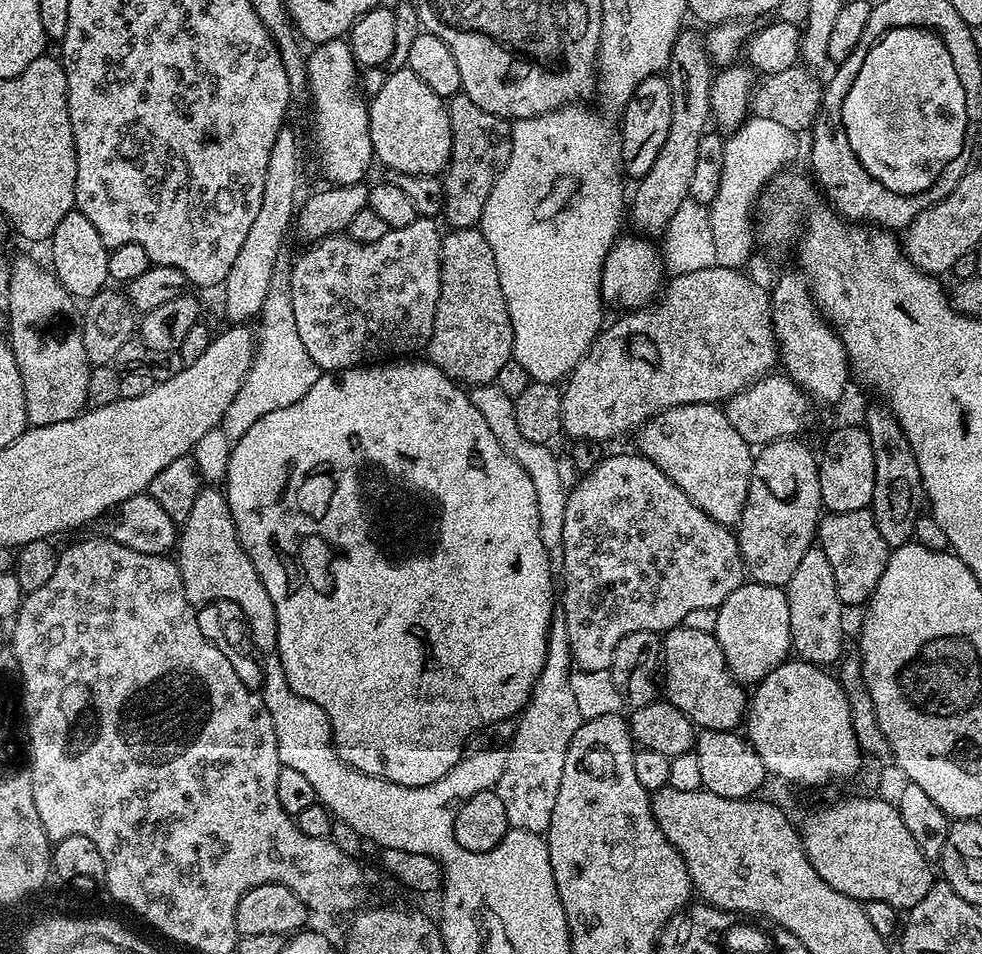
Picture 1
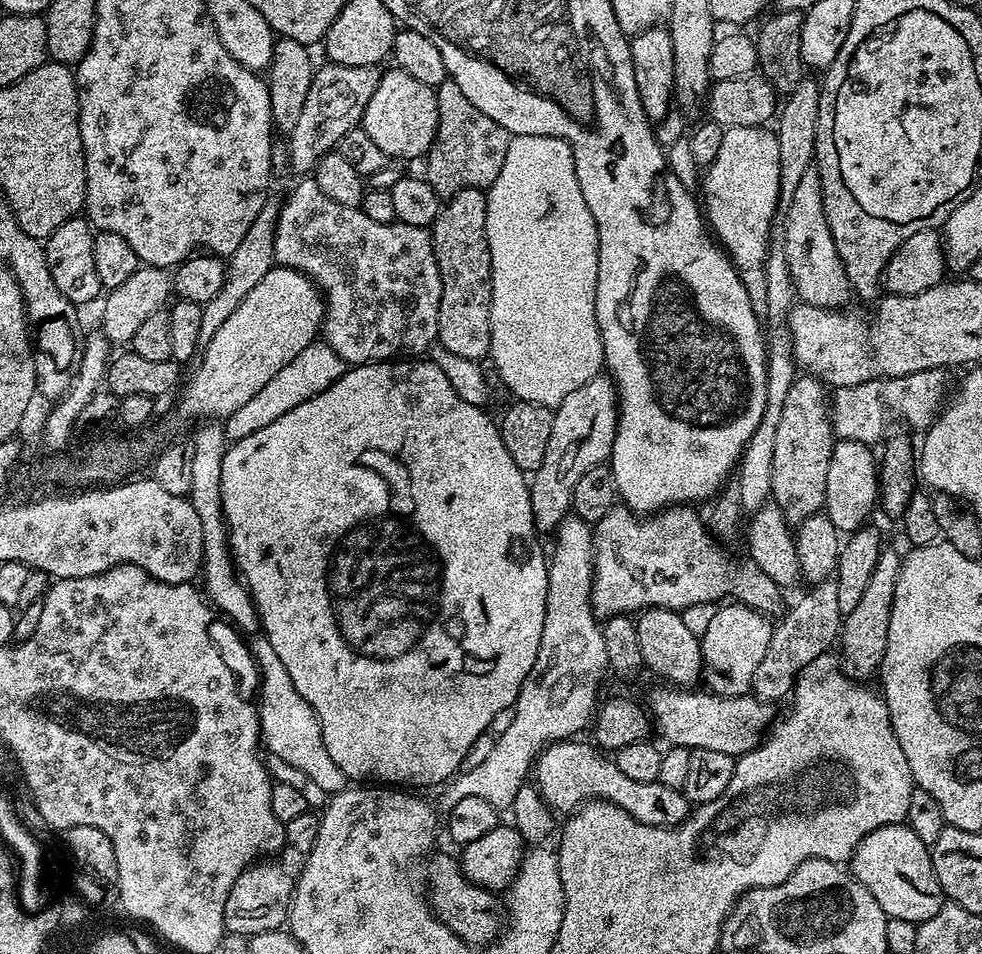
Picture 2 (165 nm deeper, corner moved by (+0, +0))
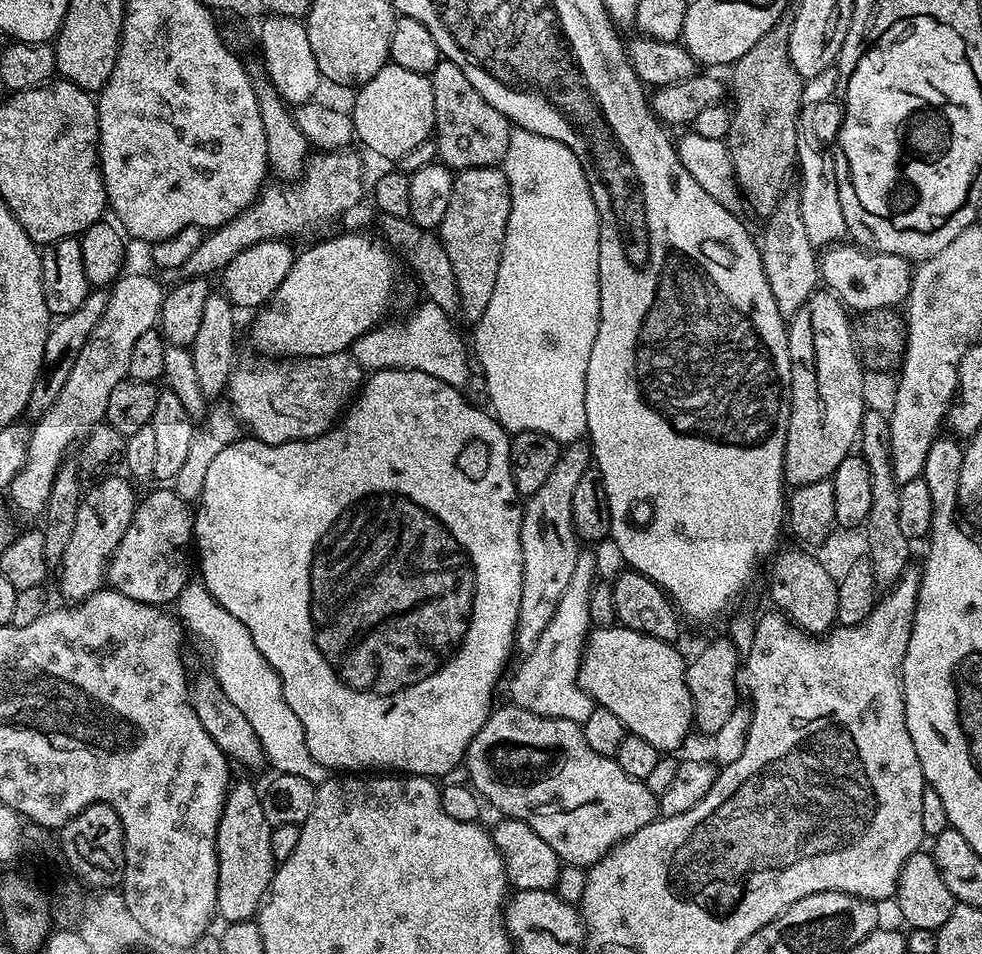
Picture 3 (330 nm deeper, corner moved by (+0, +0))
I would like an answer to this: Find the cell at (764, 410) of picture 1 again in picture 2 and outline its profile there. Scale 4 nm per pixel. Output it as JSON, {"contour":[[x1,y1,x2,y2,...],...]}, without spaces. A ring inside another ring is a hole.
{"contour":[[931,368,918,370,918,374,890,376,862,382,858,386,835,389,830,400,832,431,839,439,876,446,885,439,889,431,888,419,891,416,905,420,909,429,926,430,936,421,945,403,946,393,949,391,948,376,949,373,945,369]]}

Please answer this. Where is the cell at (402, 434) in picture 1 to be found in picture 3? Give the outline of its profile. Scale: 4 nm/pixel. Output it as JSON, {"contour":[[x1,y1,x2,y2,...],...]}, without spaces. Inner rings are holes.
{"contour":[[391,368,381,372,371,373,365,379,358,395,353,399,350,407,343,413,342,419,335,426,328,429,323,436,315,436,312,440,295,440,289,444,264,444,255,438,241,438,226,446,222,454,214,454,210,466,206,470,206,482,202,486,202,494,194,508,194,522,192,539,194,552,200,555,200,576,206,591,246,630,250,630,250,638,254,638,254,646,270,662,270,666,278,674,282,682,282,694,289,704,290,710,298,714,298,722,302,722,302,730,306,734,306,750,310,750,310,758,329,770,387,770,392,774,407,774,409,776,426,776,441,778,448,776,457,767,463,765,464,756,468,752,470,742,478,730,486,722,486,718,494,710,492,691,508,664,508,655,514,652,516,642,516,623,518,610,522,602,522,542,520,541,520,517,522,504,518,499,514,478,511,472,511,444,509,433,504,431,499,420,491,411,483,407,476,407,468,400,461,389,450,386,438,378,430,378,430,374,422,374,418,370,405,368]]}

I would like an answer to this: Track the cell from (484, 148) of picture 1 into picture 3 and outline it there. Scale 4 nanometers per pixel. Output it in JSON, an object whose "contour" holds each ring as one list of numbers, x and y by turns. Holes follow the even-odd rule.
{"contour":[[443,58,430,74,434,90,434,118,436,127,436,155,439,163,456,172,467,168,494,168,503,161,506,146,510,146,513,125,478,90,470,84,470,78,449,60]]}

